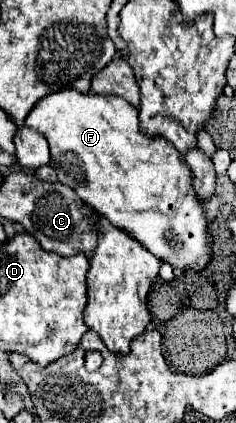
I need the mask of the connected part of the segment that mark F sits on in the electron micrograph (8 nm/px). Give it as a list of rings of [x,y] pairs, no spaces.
[[[65,89],[45,95],[33,111],[29,111],[25,125],[45,135],[51,147],[51,167],[57,171],[61,183],[75,189],[75,193],[105,215],[115,227],[121,227],[145,245],[153,255],[179,269],[203,269],[211,259],[211,237],[207,235],[205,209],[193,195],[189,185],[189,167],[179,159],[179,151],[165,139],[145,139],[139,133],[137,109],[115,95],[81,93]]]

